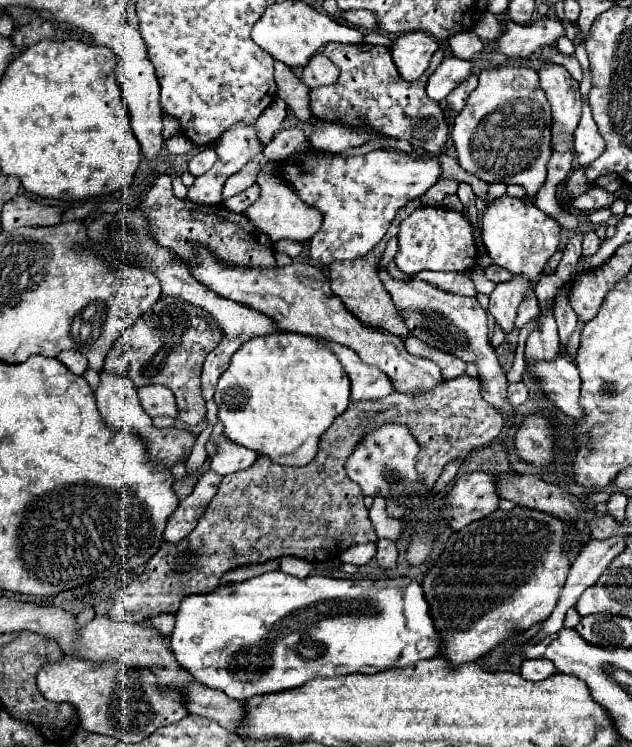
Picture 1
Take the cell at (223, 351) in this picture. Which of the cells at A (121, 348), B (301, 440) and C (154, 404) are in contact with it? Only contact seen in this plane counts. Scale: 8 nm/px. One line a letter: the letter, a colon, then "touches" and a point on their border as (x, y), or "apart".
A: touches (202, 367)
B: touches (225, 370)
C: apart

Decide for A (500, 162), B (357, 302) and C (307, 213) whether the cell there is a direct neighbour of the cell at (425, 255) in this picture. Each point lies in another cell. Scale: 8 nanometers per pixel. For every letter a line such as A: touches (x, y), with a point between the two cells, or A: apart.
A: apart
B: touches (406, 217)
C: apart

